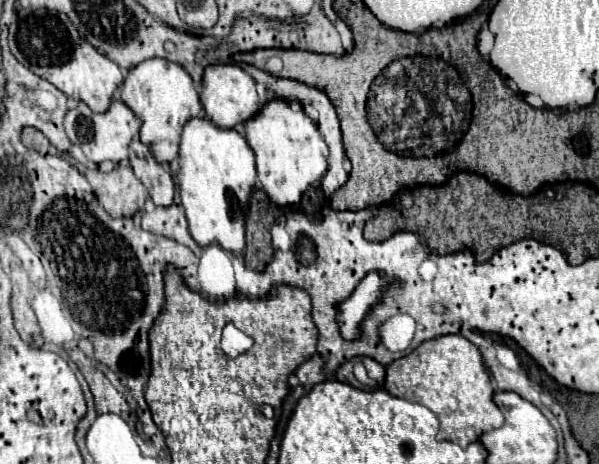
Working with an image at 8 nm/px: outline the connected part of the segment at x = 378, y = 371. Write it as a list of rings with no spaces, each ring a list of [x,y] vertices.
[[[362,358],[362,362],[364,362],[366,370],[368,370],[368,376],[374,378],[374,380],[378,380],[378,382],[382,384],[382,382],[384,382],[384,366],[378,364],[378,362],[372,360],[372,358]]]

